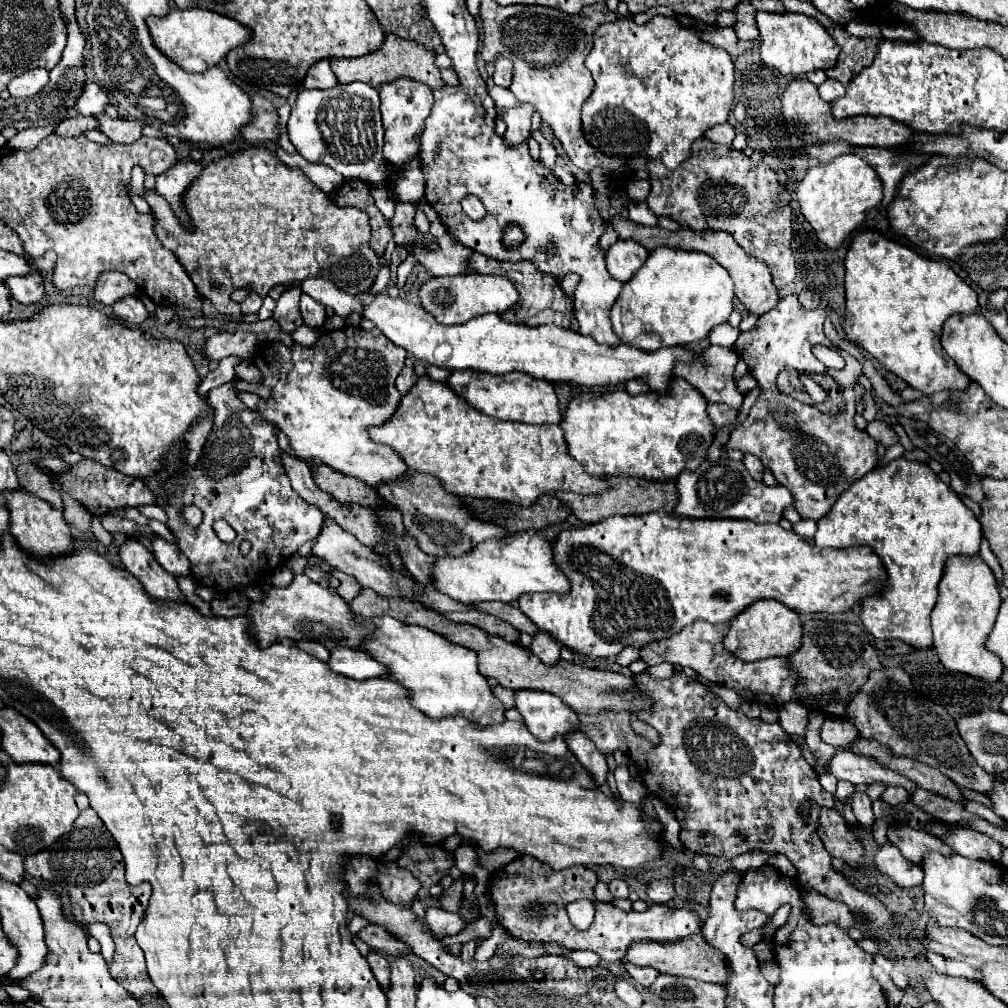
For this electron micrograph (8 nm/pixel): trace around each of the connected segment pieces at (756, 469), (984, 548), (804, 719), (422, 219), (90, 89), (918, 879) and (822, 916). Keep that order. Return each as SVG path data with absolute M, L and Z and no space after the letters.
M744 454L744 466L746 466L746 470L750 472L750 476L752 476L754 480L762 480L764 466L762 466L762 462L760 462L756 456L752 456L752 454Z
M982 538L981 544L980 544L980 556L982 556L983 560L988 564L988 566L990 566L996 580L1001 582L1003 578L1003 570L997 558L992 553L990 546L985 538Z
M788 702L780 706L780 726L786 730L786 734L792 736L806 736L808 726L808 708L800 702Z
M422 197L415 203L416 215L415 215L415 225L419 233L428 233L430 229L430 222L426 215L420 210L420 204L427 203L426 199Z
M84 84L82 88L82 94L78 96L76 100L76 110L82 114L82 116L94 116L94 114L102 114L108 106L108 94L98 88L98 84Z
M890 842L880 846L880 852L876 854L876 866L882 874L890 876L898 886L902 888L914 888L922 884L922 868L910 860L906 860L896 846Z
M808 890L804 894L804 904L808 906L810 916L812 916L810 920L816 926L822 926L822 924L828 924L828 922L834 922L842 928L852 928L854 926L854 918L852 918L848 906L822 896L816 890Z

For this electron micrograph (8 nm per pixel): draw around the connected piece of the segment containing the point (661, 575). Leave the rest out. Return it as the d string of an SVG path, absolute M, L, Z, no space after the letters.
M640 514L640 516L612 516L606 518L598 524L588 524L584 528L574 528L574 530L564 530L554 542L554 560L556 564L564 570L568 576L572 590L568 594L522 594L518 600L520 610L544 632L554 636L562 646L570 648L576 654L588 656L588 658L614 658L622 648L626 646L644 646L654 640L668 638L676 632L680 632L684 626L696 622L696 620L706 620L710 624L720 624L720 622L730 622L734 616L738 616L744 608L750 604L772 598L794 612L828 612L828 614L838 614L846 612L852 606L860 604L864 598L870 598L874 594L880 594L880 588L886 582L886 568L880 558L876 558L876 552L870 546L852 546L852 548L816 548L812 540L800 538L792 530L784 530L780 524L756 524L748 520L694 520L694 518L680 518L678 514Z

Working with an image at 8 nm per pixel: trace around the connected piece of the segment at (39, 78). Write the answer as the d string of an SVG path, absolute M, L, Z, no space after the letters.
M36 68L14 78L8 84L8 90L10 90L10 96L14 98L30 98L30 96L36 96L46 86L46 82L48 82L48 70Z

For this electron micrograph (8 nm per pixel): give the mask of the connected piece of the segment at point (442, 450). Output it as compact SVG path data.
M420 361L414 364L415 372L420 374L416 386L408 392L408 396L402 396L400 410L388 420L384 426L376 426L370 430L370 438L380 444L388 444L394 448L408 468L424 474L436 476L448 492L460 494L460 496L472 496L472 498L494 498L504 502L514 502L520 506L532 506L538 496L550 494L550 492L578 492L578 494L600 494L608 488L608 482L604 476L590 476L584 472L580 462L576 462L566 448L564 432L556 424L522 424L522 422L510 422L510 420L492 420L486 414L480 414L478 410L472 410L466 402L460 402L452 390L448 390L442 382L434 382L426 376L426 368Z

